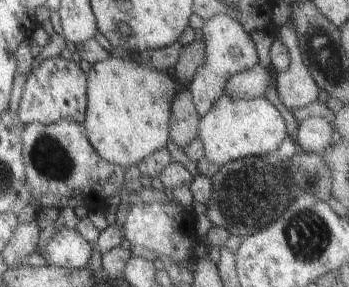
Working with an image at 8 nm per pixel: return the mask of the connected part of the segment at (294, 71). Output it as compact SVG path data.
M291 19L276 30L274 38L284 45L289 56L288 68L275 71L278 100L289 111L302 108L317 99L318 87L302 62Z

